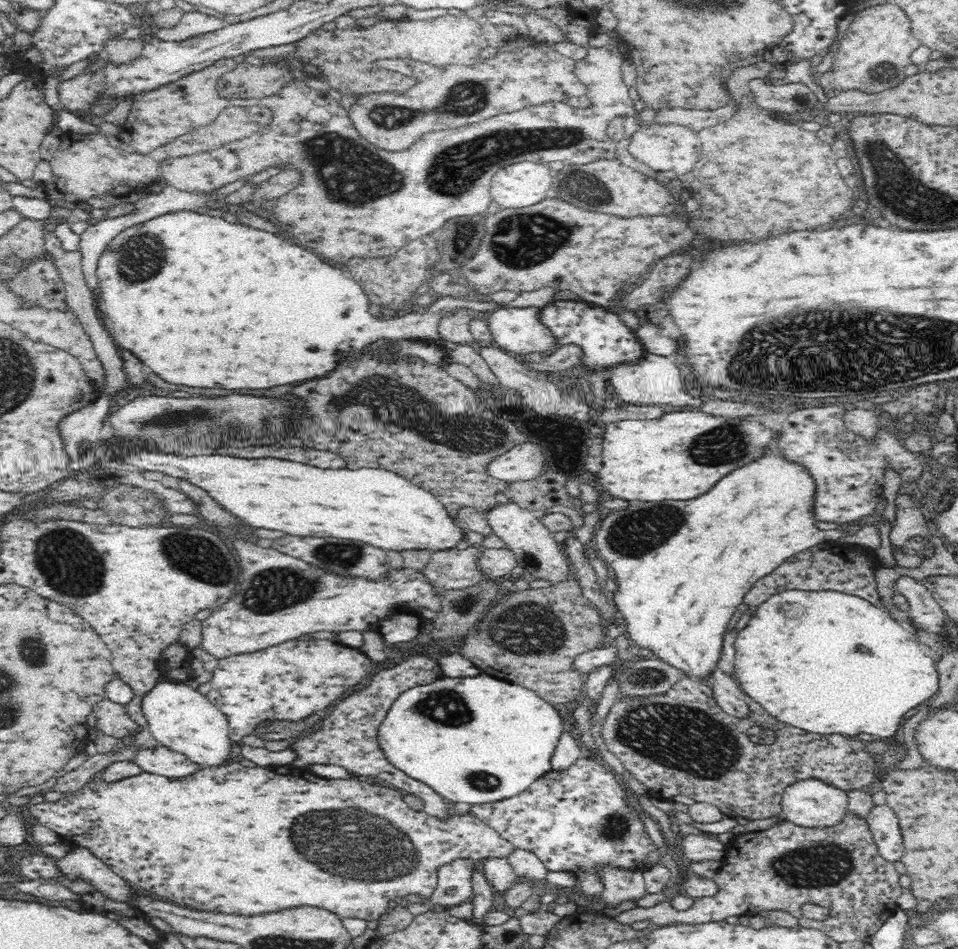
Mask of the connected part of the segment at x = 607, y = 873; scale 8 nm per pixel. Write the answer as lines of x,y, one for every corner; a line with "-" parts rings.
602,863
595,868
602,883
600,901
618,905
623,901
634,901
644,897
645,878
640,869
624,868

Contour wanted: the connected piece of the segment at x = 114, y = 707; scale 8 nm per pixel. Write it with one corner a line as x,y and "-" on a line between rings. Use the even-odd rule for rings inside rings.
107,697
95,704
92,714
97,718
95,726
98,730
116,738
131,738
139,727
128,715
123,704
113,702

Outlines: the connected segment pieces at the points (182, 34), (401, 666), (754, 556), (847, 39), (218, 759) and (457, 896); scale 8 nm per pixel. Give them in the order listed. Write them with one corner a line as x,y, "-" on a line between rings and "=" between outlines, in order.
192,10
192,12
184,13
174,27
155,28
151,32
153,33
153,37
158,40
180,42
187,38
206,34
206,32
222,30
226,26
227,24
220,18
202,14
198,10
=
413,653
403,662
391,667
381,667
366,689
347,697
325,715
326,718
322,720
322,726
318,731
298,740
292,740
291,748
295,757
290,765
307,769
308,766
316,766
316,764
336,764
345,768
352,778
376,776
378,780
400,791
416,794
424,802
423,810
426,815
448,822
450,818
453,818
453,815
448,812
448,804
426,784
411,779
407,774
392,766
386,760
376,740
380,723
384,721
388,710
402,692
418,685
430,684
431,681
437,680
438,676
442,676
438,662
420,653
=
766,447
759,457
735,468
718,480
710,492
694,500
632,501
625,510
604,512
592,539
600,558
614,572
617,590
613,608
622,614
630,641
650,649
656,658
681,668
688,676
707,682
709,672
720,659
722,637
736,619
744,595
752,585
774,572
790,556
848,535
843,529
820,530
816,526
816,487
816,479
801,461
793,461
=
892,2
864,7
855,12
854,20
848,25
842,39
839,40
838,50
833,57
832,67
829,71
815,76
816,82
829,94
844,90
860,90
868,94
884,92
904,79
903,69
911,64
911,54
921,43
911,35
910,21
904,11
=
160,682
154,691
145,696
142,709
147,719
146,728
159,746
186,756
200,768
218,768
230,762
228,760
232,756
233,740
230,739
229,722
226,716
197,690
185,684
=
456,859
448,864
442,865
437,870
437,887
435,891
425,901
416,902
421,905
435,905
438,909
458,906
465,901
469,901
473,896
471,885
471,868
480,866
479,861
470,859

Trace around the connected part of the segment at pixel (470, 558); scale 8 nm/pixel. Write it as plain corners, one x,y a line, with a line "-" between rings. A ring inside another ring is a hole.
476,545
464,550
458,547
438,549
432,553
421,571
443,595
446,589
463,589
478,583
484,577
477,563
480,554
481,547

